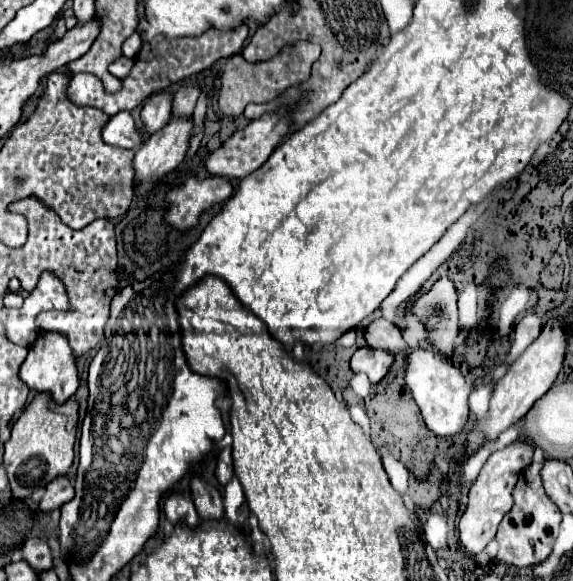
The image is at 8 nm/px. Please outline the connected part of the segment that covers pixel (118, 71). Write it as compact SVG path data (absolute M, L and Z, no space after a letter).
M120 57L118 61L110 63L110 73L112 73L114 77L122 79L122 77L126 77L126 75L130 73L132 65L134 65L134 61L132 61L132 59L128 59L128 57Z

